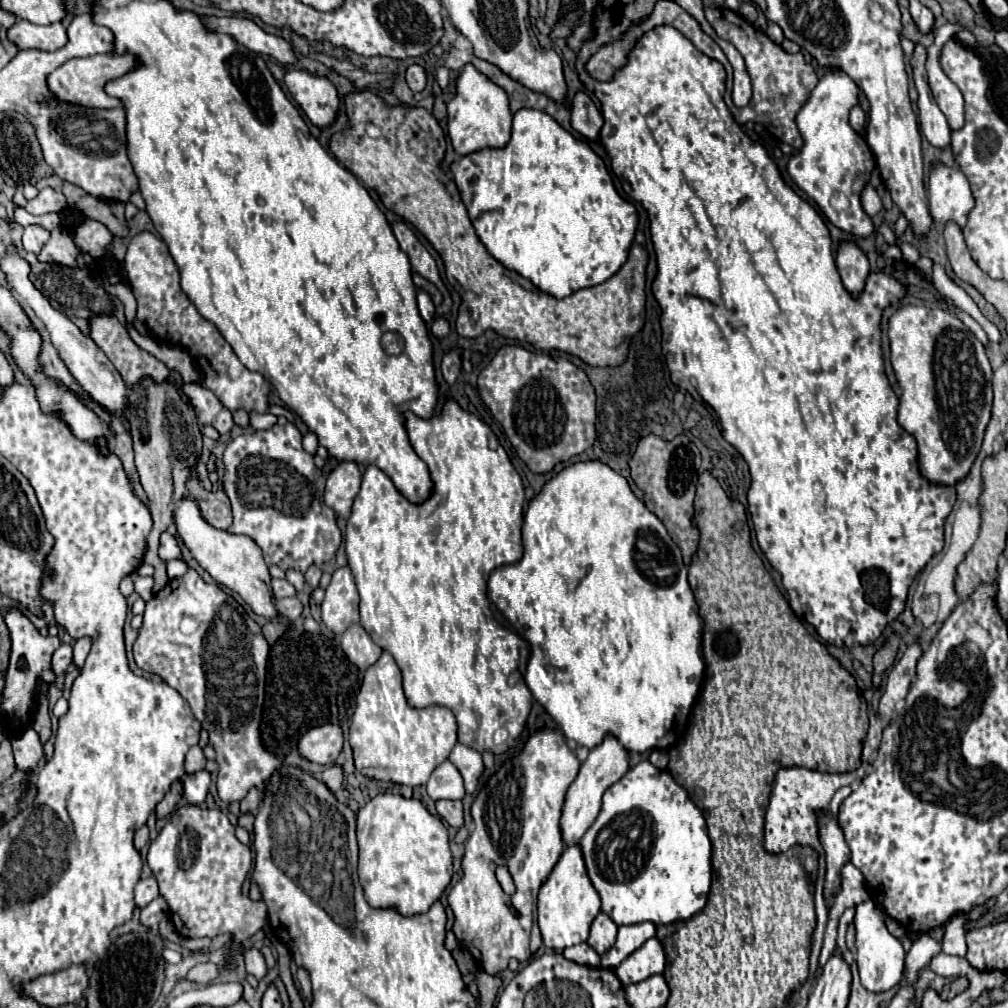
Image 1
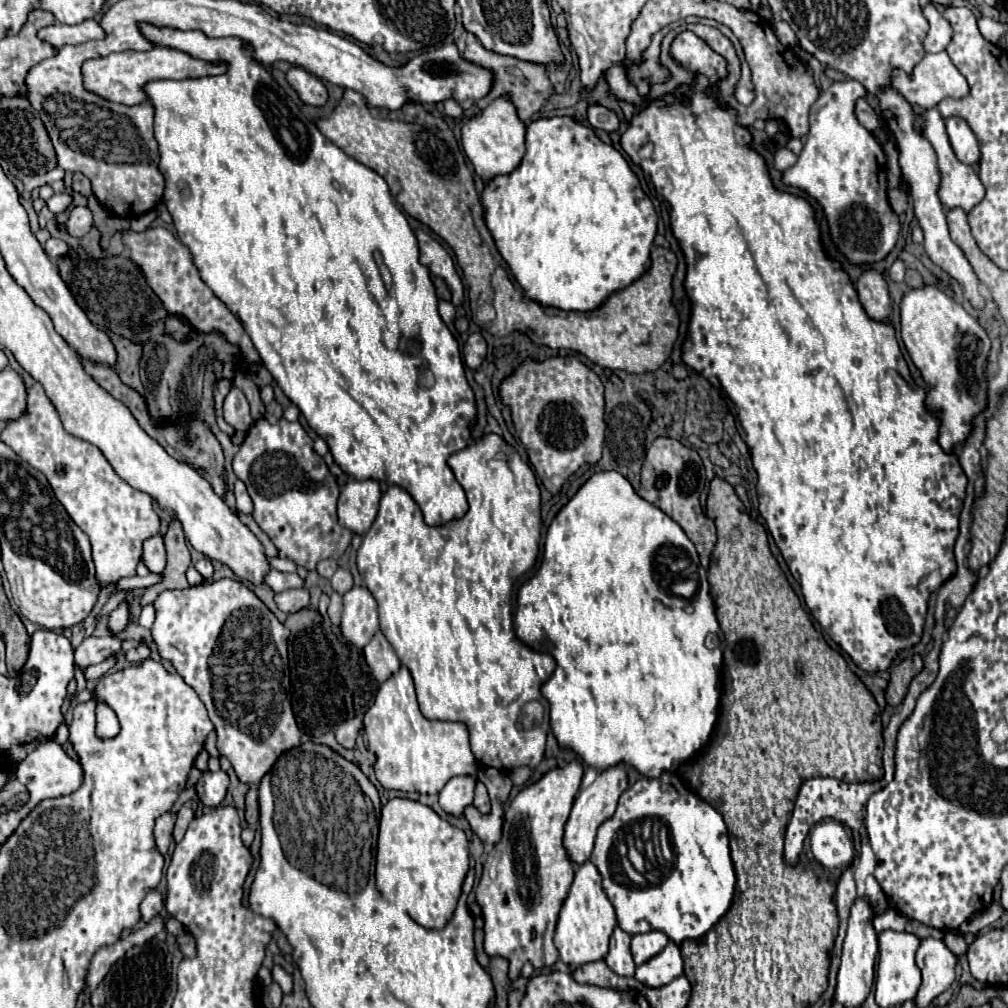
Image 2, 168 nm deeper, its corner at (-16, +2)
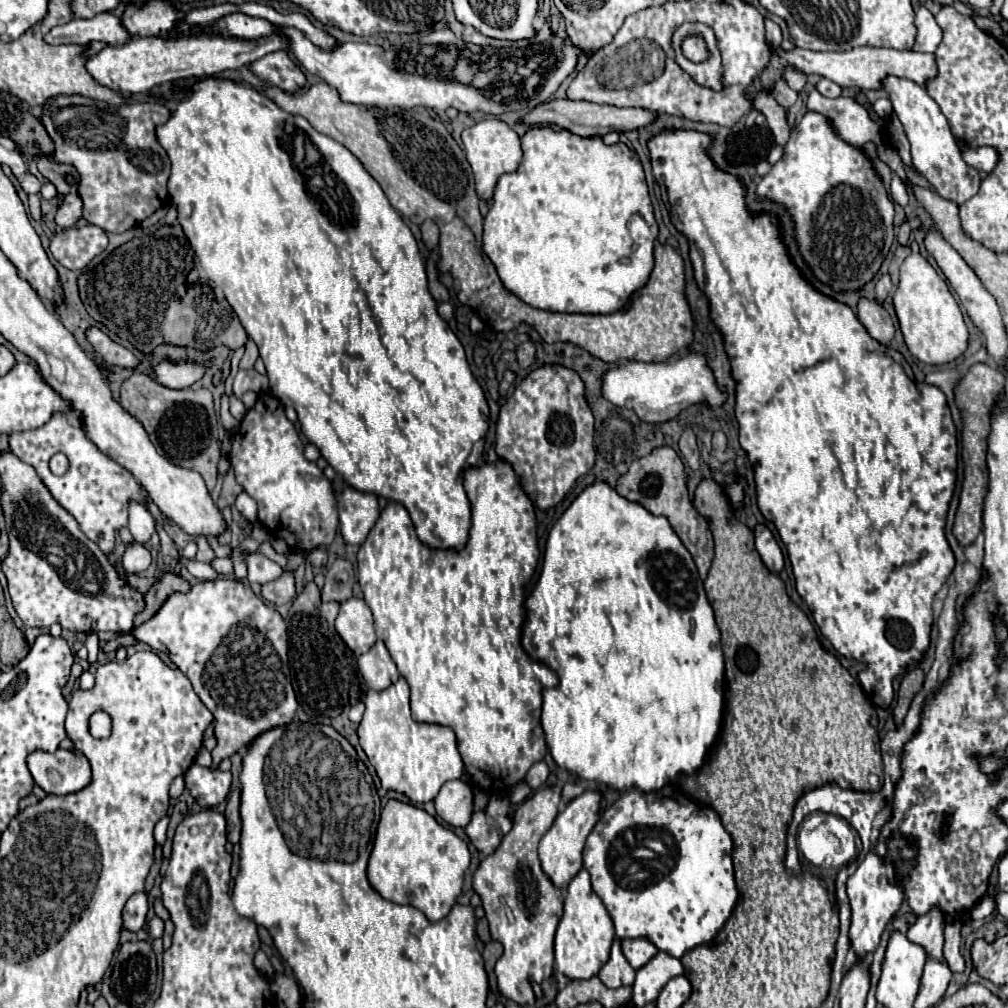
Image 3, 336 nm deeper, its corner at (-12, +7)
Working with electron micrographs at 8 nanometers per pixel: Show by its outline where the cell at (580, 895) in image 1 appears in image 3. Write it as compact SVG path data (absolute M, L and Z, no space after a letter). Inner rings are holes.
M582 868L566 888L564 914L558 924L556 940L554 940L556 970L572 980L592 978L608 960L612 940L614 940L612 918L608 918L608 910L604 910L604 904L600 902L600 898L596 898L596 892L592 890L592 884L590 884L588 870Z

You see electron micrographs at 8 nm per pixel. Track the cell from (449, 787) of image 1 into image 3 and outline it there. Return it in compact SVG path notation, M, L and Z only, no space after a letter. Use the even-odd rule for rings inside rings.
M464 780L446 782L434 798L438 816L450 824L464 828L472 814L472 790Z

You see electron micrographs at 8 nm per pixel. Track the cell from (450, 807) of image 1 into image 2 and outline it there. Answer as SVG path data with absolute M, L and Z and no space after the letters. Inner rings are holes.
M466 807L464 811L464 817L466 821L470 823L472 831L478 835L478 839L486 845L494 845L500 841L500 835L502 835L502 811L498 809L498 813L488 813L488 815L482 815L476 807Z

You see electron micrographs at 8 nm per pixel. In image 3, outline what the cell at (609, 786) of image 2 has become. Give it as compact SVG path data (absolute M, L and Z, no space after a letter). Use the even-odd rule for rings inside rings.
M598 790L582 792L580 796L576 796L574 800L570 800L566 804L566 808L554 820L552 828L542 838L542 842L538 846L538 856L540 856L540 862L542 862L542 870L548 874L548 878L556 886L566 888L568 882L580 872L584 842L586 842L586 836L592 832L592 828L596 826L596 822L600 818L600 804L602 804L602 794Z

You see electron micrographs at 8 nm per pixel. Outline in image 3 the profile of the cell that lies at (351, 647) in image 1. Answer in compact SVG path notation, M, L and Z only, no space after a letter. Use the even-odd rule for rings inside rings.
M376 640L372 650L368 650L366 654L362 654L358 658L358 668L360 668L360 674L364 676L366 684L374 690L388 688L400 676L396 664L382 640Z

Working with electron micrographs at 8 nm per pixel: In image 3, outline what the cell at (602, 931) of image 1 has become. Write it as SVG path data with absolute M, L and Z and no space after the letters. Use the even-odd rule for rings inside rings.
M616 938L608 956L608 962L600 968L598 978L608 986L608 988L620 988L620 986L628 986L634 982L634 968L628 966L628 960L622 954L622 946L620 940Z

